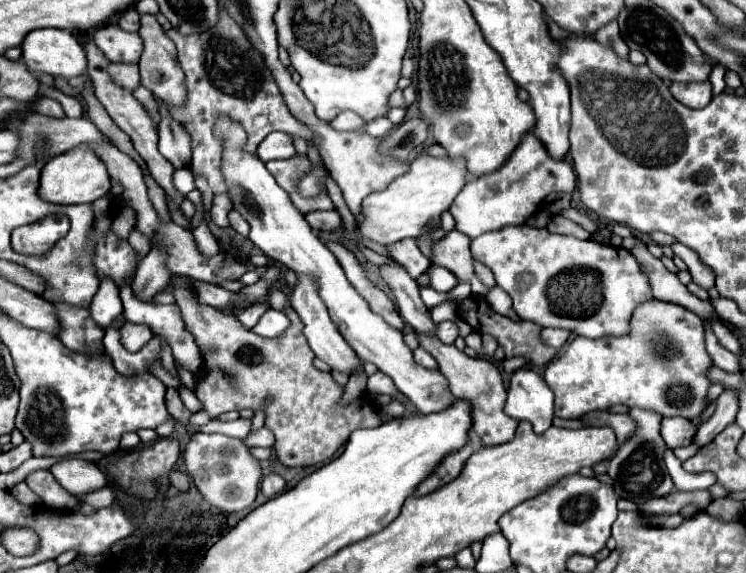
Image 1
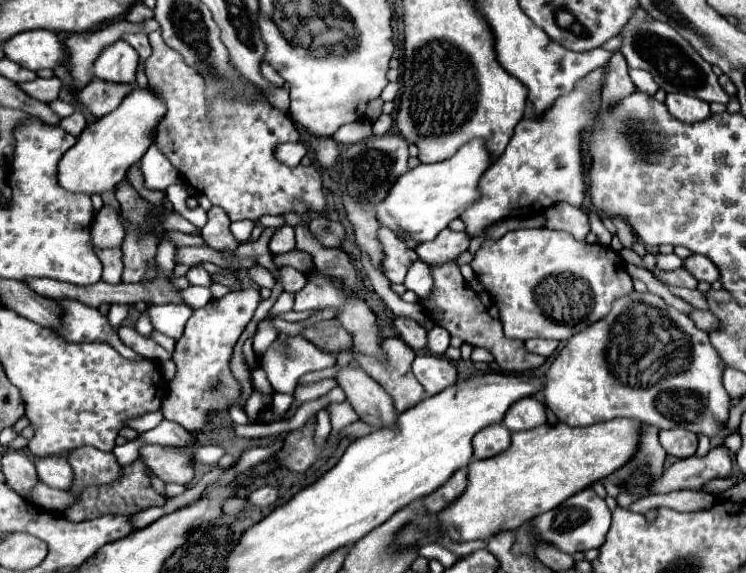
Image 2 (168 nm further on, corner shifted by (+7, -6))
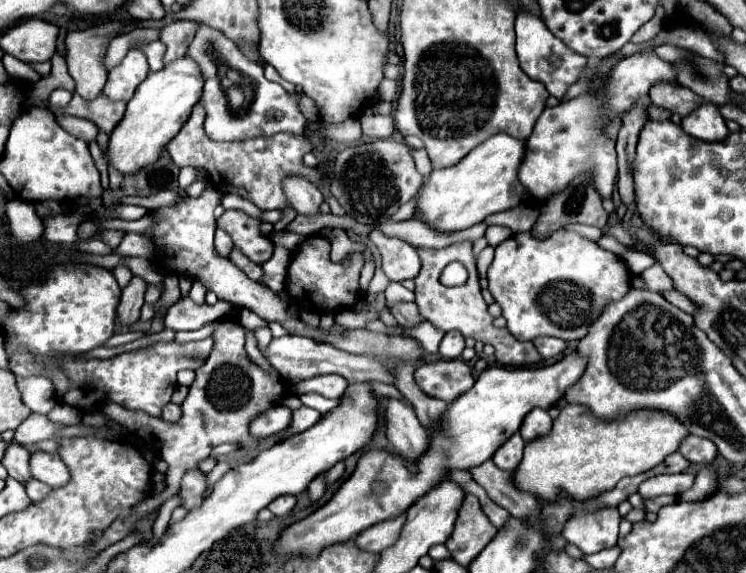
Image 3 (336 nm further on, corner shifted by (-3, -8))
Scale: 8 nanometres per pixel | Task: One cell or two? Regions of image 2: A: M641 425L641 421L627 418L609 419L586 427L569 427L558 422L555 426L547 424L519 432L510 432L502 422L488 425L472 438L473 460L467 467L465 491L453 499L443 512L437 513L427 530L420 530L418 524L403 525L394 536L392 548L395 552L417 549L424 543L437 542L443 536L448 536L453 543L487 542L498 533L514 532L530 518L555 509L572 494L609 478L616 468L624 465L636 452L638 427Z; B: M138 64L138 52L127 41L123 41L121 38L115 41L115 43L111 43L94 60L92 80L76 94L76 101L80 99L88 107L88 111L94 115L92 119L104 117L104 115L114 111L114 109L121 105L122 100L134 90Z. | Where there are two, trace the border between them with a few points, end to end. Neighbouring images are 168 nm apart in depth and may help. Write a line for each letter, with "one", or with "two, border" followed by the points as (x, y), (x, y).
A: two, border (511, 432), (510, 443), (505, 449), (486, 458), (473, 460)
B: two, border (93, 76), (98, 76), (103, 80), (133, 84)

